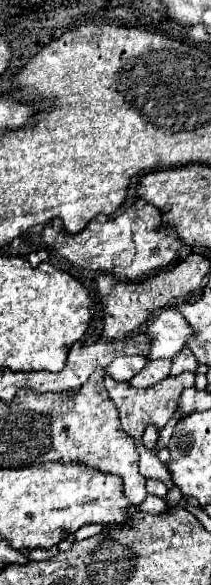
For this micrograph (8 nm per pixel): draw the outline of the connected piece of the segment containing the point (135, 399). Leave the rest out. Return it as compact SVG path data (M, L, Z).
M183 372L175 378L169 376L151 388L133 388L133 386L129 386L129 382L117 382L109 376L105 376L105 388L109 390L109 396L117 404L119 414L121 414L121 426L125 428L125 432L129 436L133 436L137 440L141 440L141 436L149 424L153 424L157 428L157 432L161 432L177 408L177 398L181 398L181 392L185 388L191 388L193 384L195 384L193 372Z

